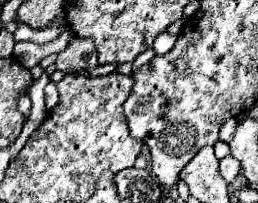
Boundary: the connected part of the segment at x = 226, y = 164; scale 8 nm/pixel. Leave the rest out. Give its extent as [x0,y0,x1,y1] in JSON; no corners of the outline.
[221,156,241,184]

